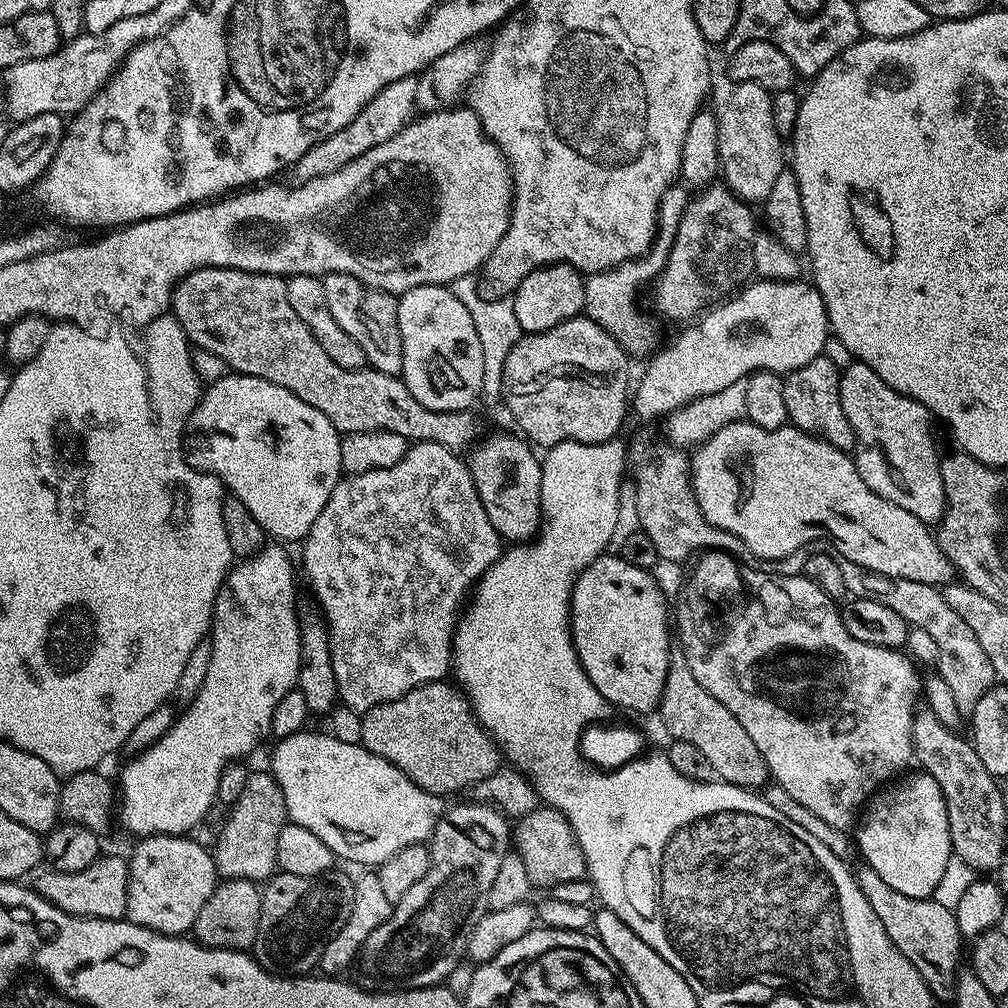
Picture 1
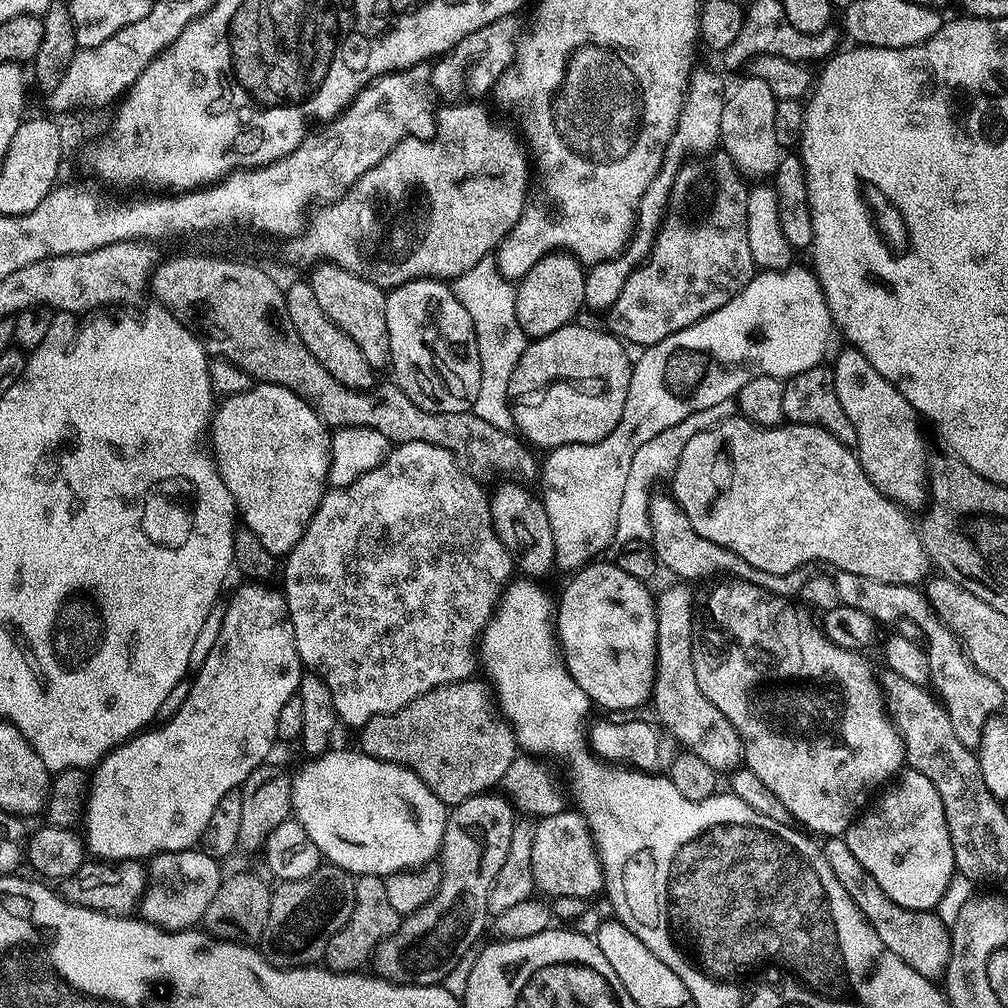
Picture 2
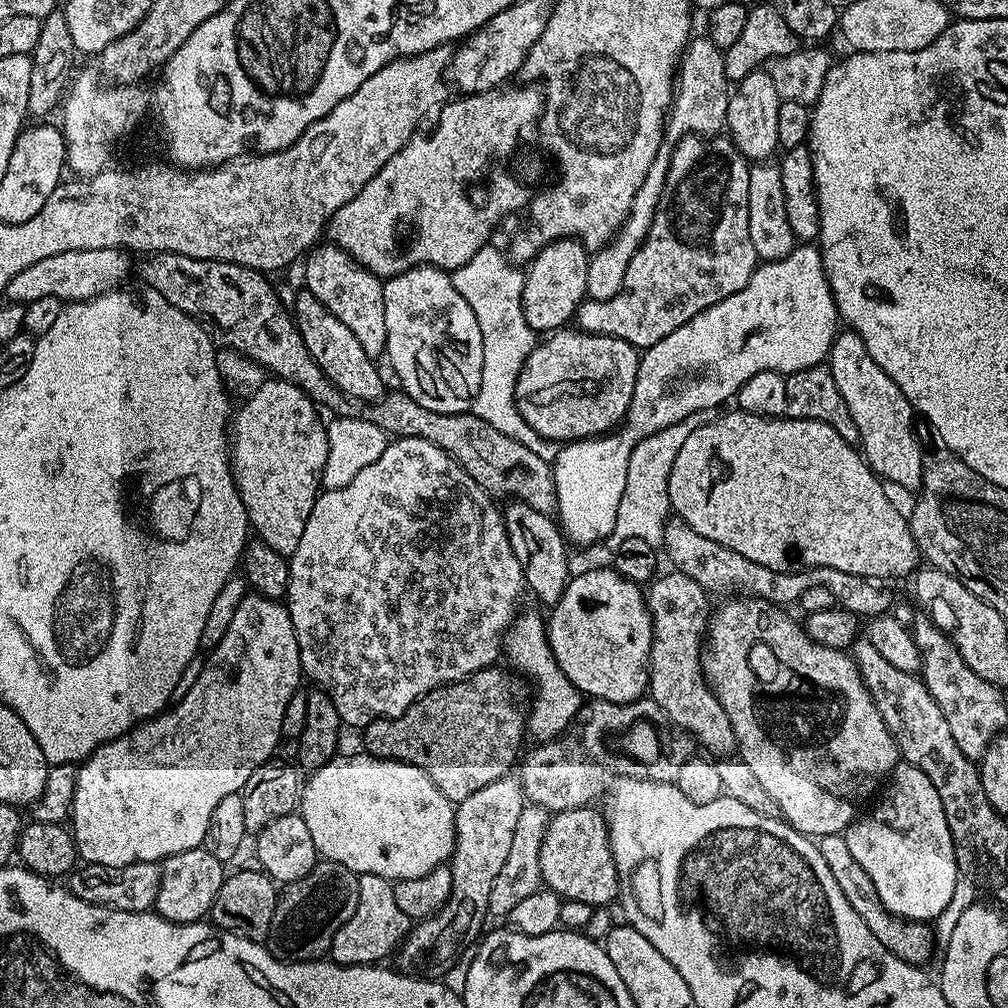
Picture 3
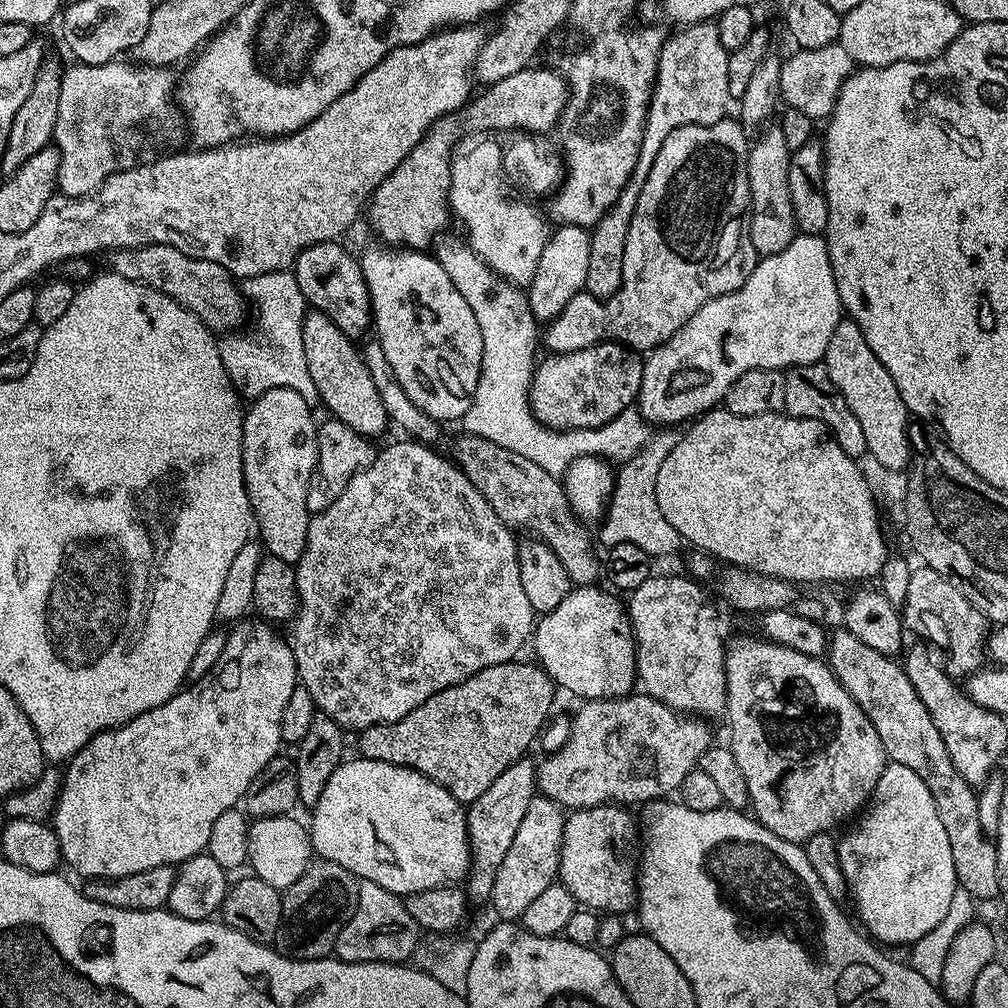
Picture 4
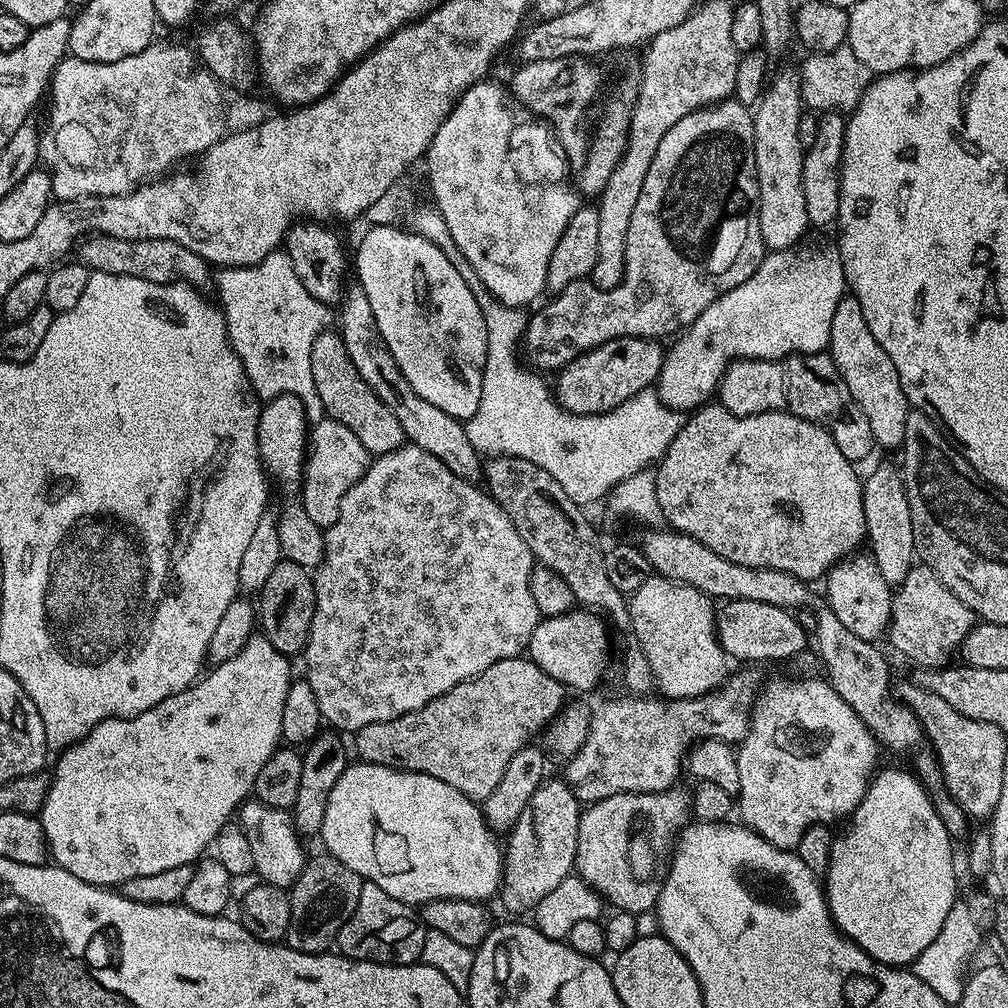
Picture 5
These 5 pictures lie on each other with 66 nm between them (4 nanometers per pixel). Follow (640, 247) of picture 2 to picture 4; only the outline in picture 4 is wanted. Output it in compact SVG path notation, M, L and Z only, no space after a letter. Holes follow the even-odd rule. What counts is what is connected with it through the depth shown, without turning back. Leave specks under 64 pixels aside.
M658 142L640 145L636 170L632 172L632 176L628 180L628 185L624 187L622 194L614 202L612 209L591 229L588 242L590 246L590 267L586 269L584 291L588 295L596 297L601 302L606 298L610 298L610 294L614 294L619 289L620 284L625 281L622 258L624 247L626 246L627 234L630 230L630 222L636 213L638 198L642 194L642 186L654 166L654 158L658 154L659 149L660 144Z

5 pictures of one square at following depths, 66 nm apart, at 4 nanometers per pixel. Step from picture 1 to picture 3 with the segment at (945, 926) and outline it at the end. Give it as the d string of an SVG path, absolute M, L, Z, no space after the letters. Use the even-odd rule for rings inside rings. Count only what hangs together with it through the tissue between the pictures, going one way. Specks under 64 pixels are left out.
M843 834L819 837L818 847L822 858L826 858L826 866L830 866L830 874L834 874L834 882L838 882L846 902L850 902L850 906L858 910L862 922L870 926L874 938L878 938L878 942L882 942L886 950L890 950L906 963L917 966L927 965L926 962L931 958L932 951L938 947L933 925L923 920L904 920L888 912L886 906L882 906L878 898L878 890L874 890L874 882L870 882L870 874L866 874L866 870L862 870L862 866L854 862L854 854L850 854L850 846L846 846L846 838Z

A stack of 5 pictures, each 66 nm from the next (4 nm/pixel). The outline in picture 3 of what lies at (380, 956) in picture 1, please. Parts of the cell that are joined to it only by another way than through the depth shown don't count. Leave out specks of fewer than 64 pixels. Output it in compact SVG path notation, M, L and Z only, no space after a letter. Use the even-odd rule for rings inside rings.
M509 774L490 782L490 786L482 786L482 790L455 805L456 847L450 857L452 893L439 912L419 921L409 931L402 948L412 955L411 975L444 978L448 968L454 967L456 959L463 954L464 947L472 943L475 945L485 931L484 919L490 916L490 886L494 886L494 878L498 878L506 863L510 841L514 838L518 811L516 796L518 800L518 780L515 775Z

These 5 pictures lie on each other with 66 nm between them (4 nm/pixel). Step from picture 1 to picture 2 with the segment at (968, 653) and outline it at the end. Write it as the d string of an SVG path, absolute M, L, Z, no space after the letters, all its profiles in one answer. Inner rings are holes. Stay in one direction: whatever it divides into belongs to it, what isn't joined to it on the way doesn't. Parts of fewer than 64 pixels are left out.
M837 571L835 578L838 582L841 604L858 606L860 610L866 610L868 614L881 622L909 619L922 628L926 637L932 684L942 699L944 708L948 711L948 717L954 726L954 734L958 734L958 740L967 748L979 749L982 726L986 726L989 717L1003 709L1000 707L1006 700L1006 694L1002 690L1002 686L998 686L998 682L994 682L994 678L988 678L975 665L962 647L960 636L944 622L940 613L928 600L927 595L919 587L911 584L891 584L890 582L867 580L858 574L849 572Z

